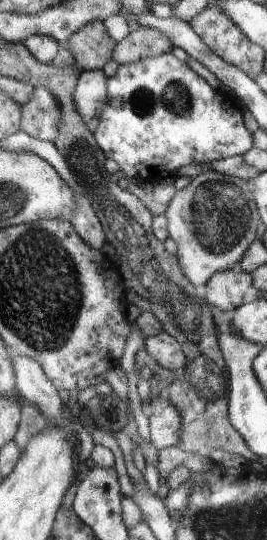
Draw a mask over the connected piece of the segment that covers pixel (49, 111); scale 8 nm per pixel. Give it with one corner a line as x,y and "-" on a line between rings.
36,87
31,99
22,105
22,131
37,139
47,139
54,142
61,129
61,107
57,99
45,87

